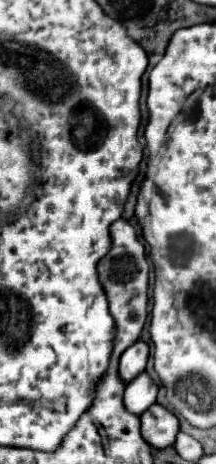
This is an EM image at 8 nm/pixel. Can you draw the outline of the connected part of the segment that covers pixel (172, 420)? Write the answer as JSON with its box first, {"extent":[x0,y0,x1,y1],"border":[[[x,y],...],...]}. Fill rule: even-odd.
{"extent":[140,404,180,448],"border":[[[160,404],[148,408],[140,416],[140,420],[142,420],[142,438],[152,448],[170,448],[180,432],[178,418]]]}

